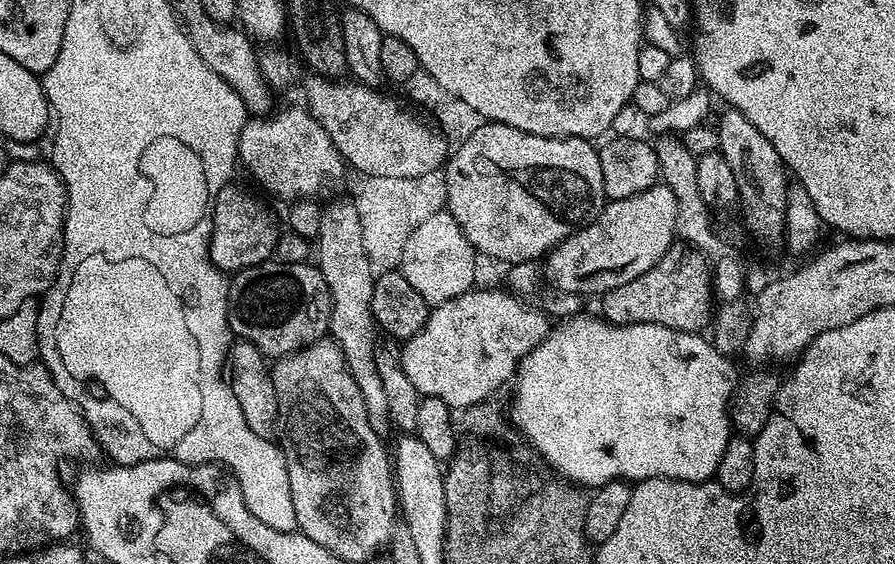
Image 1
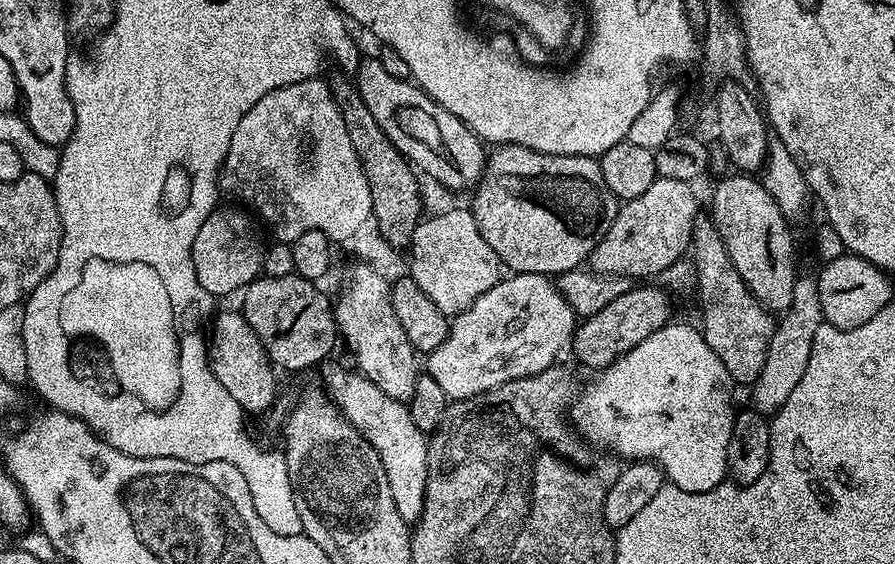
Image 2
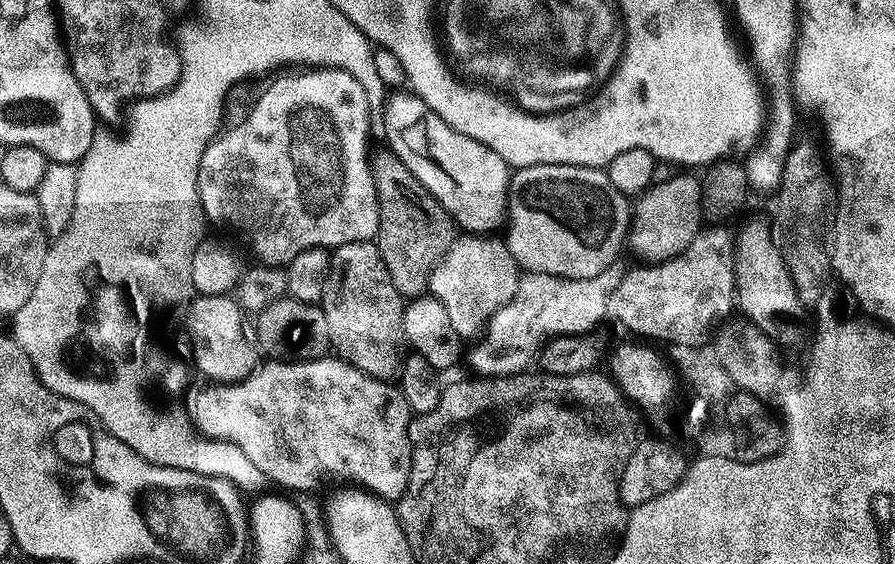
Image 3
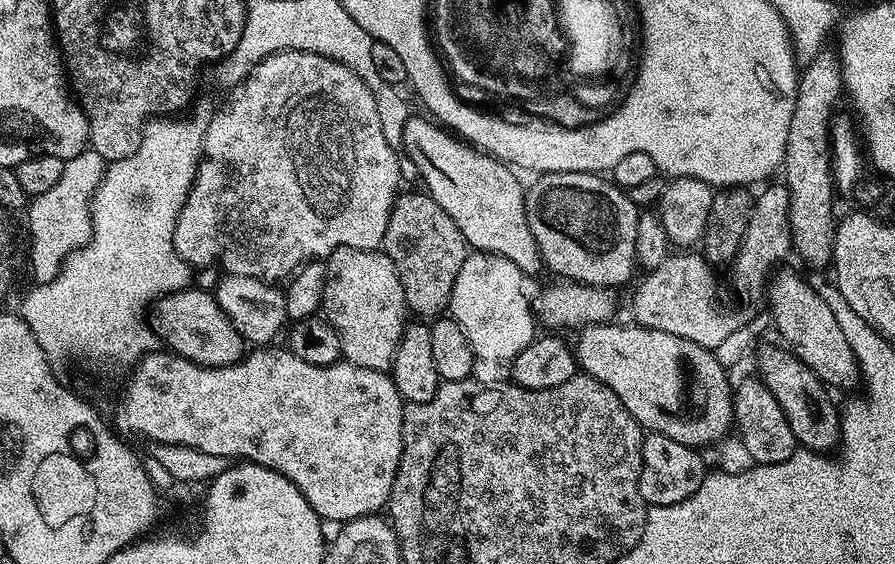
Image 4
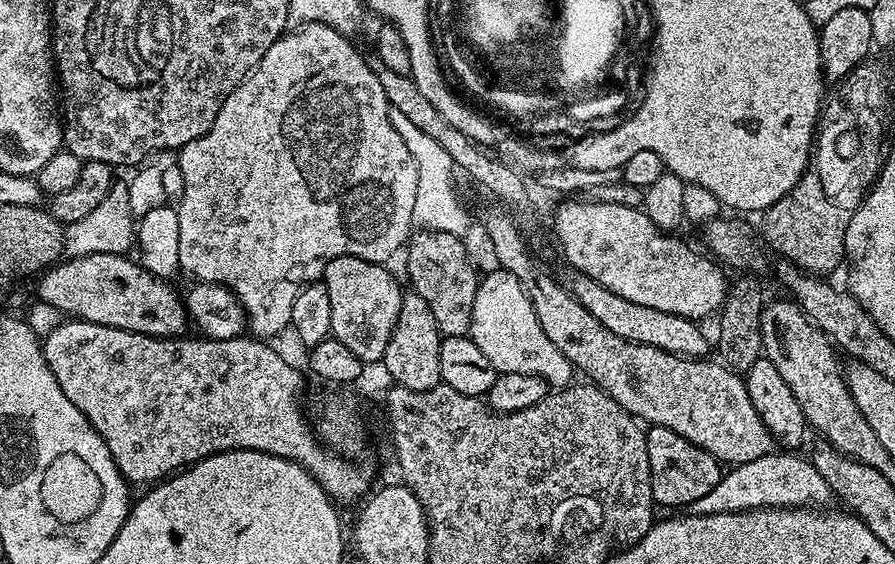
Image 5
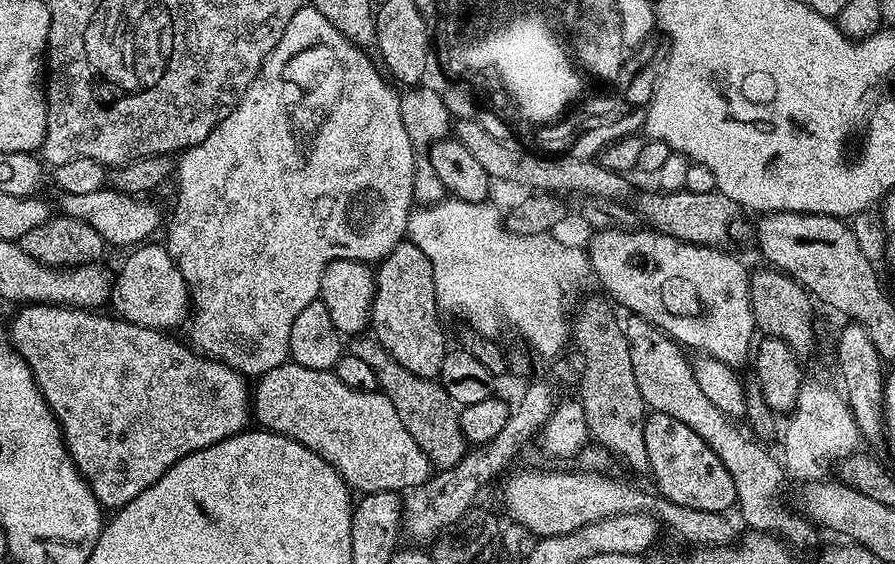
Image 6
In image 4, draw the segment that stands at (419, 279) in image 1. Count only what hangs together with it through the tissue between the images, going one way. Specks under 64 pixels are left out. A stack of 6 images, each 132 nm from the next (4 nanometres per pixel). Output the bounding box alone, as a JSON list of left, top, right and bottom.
[450,250,538,362]

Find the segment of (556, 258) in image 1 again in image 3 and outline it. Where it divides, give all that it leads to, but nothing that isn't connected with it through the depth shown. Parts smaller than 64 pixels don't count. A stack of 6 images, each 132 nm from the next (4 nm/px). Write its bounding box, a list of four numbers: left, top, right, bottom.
[627,174,704,264]

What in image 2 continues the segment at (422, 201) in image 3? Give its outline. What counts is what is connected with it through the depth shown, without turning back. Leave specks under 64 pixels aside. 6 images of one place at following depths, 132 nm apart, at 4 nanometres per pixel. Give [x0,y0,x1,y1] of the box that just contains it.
[330,75,423,247]

